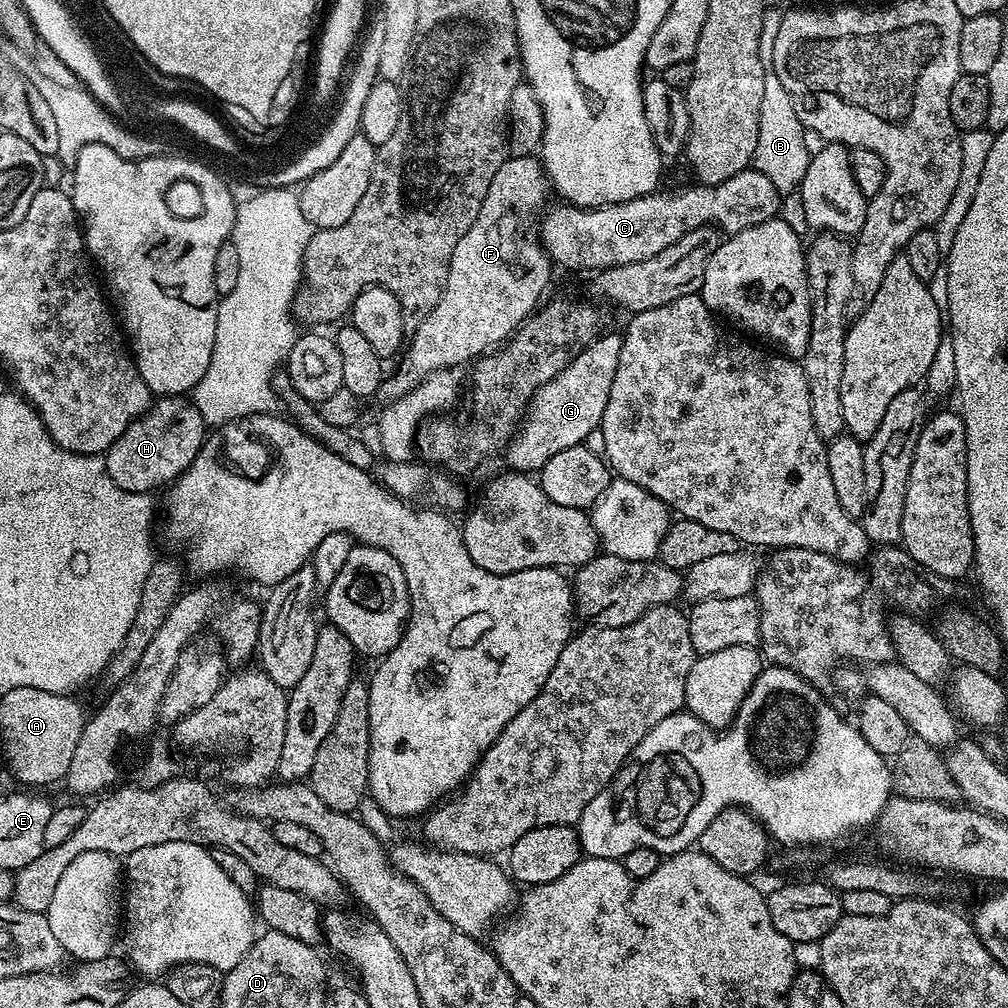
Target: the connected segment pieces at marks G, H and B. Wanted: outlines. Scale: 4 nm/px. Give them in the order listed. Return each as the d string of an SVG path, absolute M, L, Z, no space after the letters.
M619 331L607 332L581 348L563 371L533 394L516 435L502 453L502 460L508 463L505 465L511 471L539 473L554 454L584 444L588 435L599 429L602 414L606 414L606 404L610 402L610 388L614 386L614 374L618 370L620 347L624 341Z
M187 395L161 396L103 453L104 465L122 490L155 493L155 488L171 485L194 462L206 439L204 428L204 416Z
M767 5L762 16L762 35L759 39L759 53L766 74L765 89L762 90L761 109L759 110L758 146L754 150L751 165L757 172L766 174L782 194L799 189L806 168L811 160L811 149L806 146L806 129L798 118L795 104L789 92L773 71L774 40L778 36L784 12L782 8Z

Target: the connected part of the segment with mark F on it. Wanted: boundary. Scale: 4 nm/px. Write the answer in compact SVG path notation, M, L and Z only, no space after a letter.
M509 155L502 166L498 166L498 174L494 174L494 182L490 182L486 198L482 198L482 210L478 210L478 218L474 218L470 230L466 230L466 234L458 238L458 246L454 246L454 258L450 258L450 274L446 274L446 286L442 290L442 298L438 298L438 306L434 306L434 310L430 310L416 331L411 333L410 343L402 352L404 361L400 364L400 372L393 376L391 373L380 383L379 399L382 398L384 402L398 400L408 391L414 390L430 373L443 368L456 370L459 364L467 365L475 361L489 350L503 345L537 311L541 303L540 295L547 290L552 280L554 265L539 239L528 240L528 235L531 232L533 235L534 221L541 209L549 203L548 192L550 196L544 165L535 155Z

